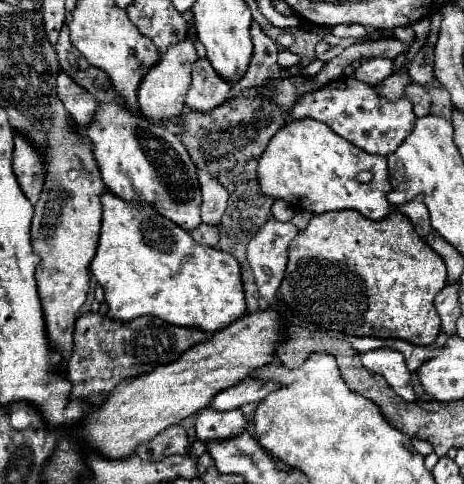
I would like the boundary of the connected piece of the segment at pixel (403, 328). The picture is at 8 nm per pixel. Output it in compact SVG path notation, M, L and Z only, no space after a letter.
M356 210L314 214L306 230L290 242L288 270L278 296L290 304L296 316L352 336L402 338L412 344L432 344L440 332L440 316L434 310L436 294L446 286L444 260L414 232L410 220L392 210L388 218L372 222Z

